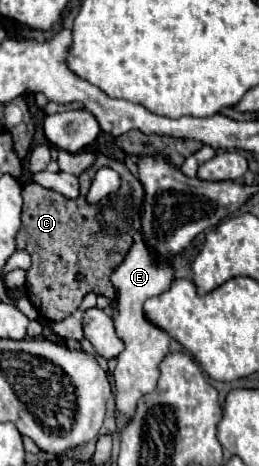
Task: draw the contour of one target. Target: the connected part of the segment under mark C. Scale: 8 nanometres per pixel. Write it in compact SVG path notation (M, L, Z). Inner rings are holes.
M97 156L99 164L111 164L117 174L121 176L123 184L121 190L111 194L109 198L105 198L99 204L89 204L85 200L85 196L79 196L77 200L69 200L53 190L47 190L35 182L29 182L23 188L23 226L17 234L17 248L19 250L27 250L33 258L31 268L27 270L27 292L31 294L29 300L31 304L39 310L39 314L47 320L63 320L67 316L71 316L81 300L85 298L87 292L95 292L95 294L103 294L107 298L111 298L115 302L115 288L109 280L111 272L125 260L129 248L135 242L135 236L141 230L141 202L145 196L145 190L141 186L141 182L137 178L133 178L133 174L127 170L125 164L113 160L113 158L105 158L105 156ZM77 272L81 272L85 276L83 282L77 280Z

